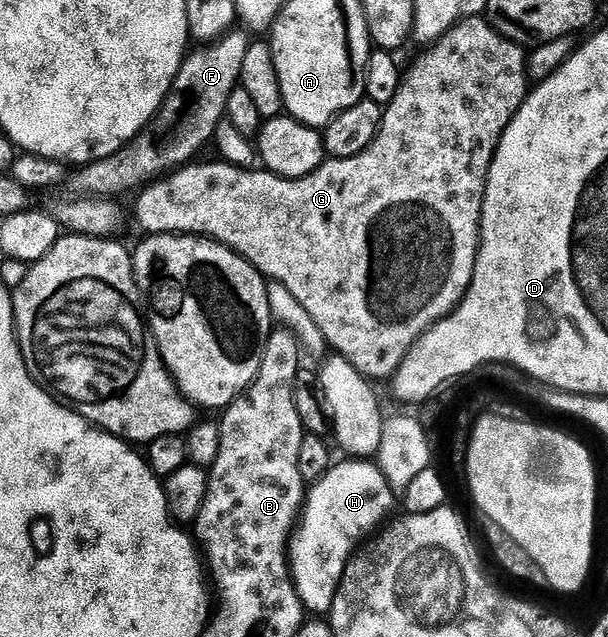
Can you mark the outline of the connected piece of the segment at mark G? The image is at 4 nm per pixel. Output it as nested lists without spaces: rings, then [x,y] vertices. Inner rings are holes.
[[[480,16],[460,21],[426,49],[429,49],[426,53],[418,55],[413,69],[404,70],[395,99],[391,99],[391,103],[384,106],[381,114],[381,130],[365,153],[342,161],[326,160],[316,173],[308,173],[306,177],[296,179],[279,177],[276,173],[268,171],[253,173],[257,171],[252,168],[239,169],[228,163],[216,163],[217,165],[191,163],[180,168],[169,182],[161,179],[150,184],[150,189],[143,190],[141,198],[137,201],[137,213],[141,216],[141,223],[148,234],[200,235],[205,239],[220,241],[229,249],[234,249],[240,257],[250,261],[260,271],[262,277],[287,287],[287,291],[291,291],[291,295],[299,299],[303,311],[307,311],[307,315],[315,319],[315,327],[319,327],[319,331],[325,336],[326,346],[330,350],[334,349],[332,351],[334,354],[350,361],[366,379],[374,379],[373,377],[387,379],[396,373],[401,361],[408,355],[409,348],[421,339],[422,333],[444,321],[468,293],[477,262],[477,247],[481,244],[481,212],[491,163],[495,159],[497,148],[507,127],[513,122],[515,115],[523,107],[525,98],[531,92],[526,50],[516,41],[507,39],[498,29],[493,28],[488,20]]]

